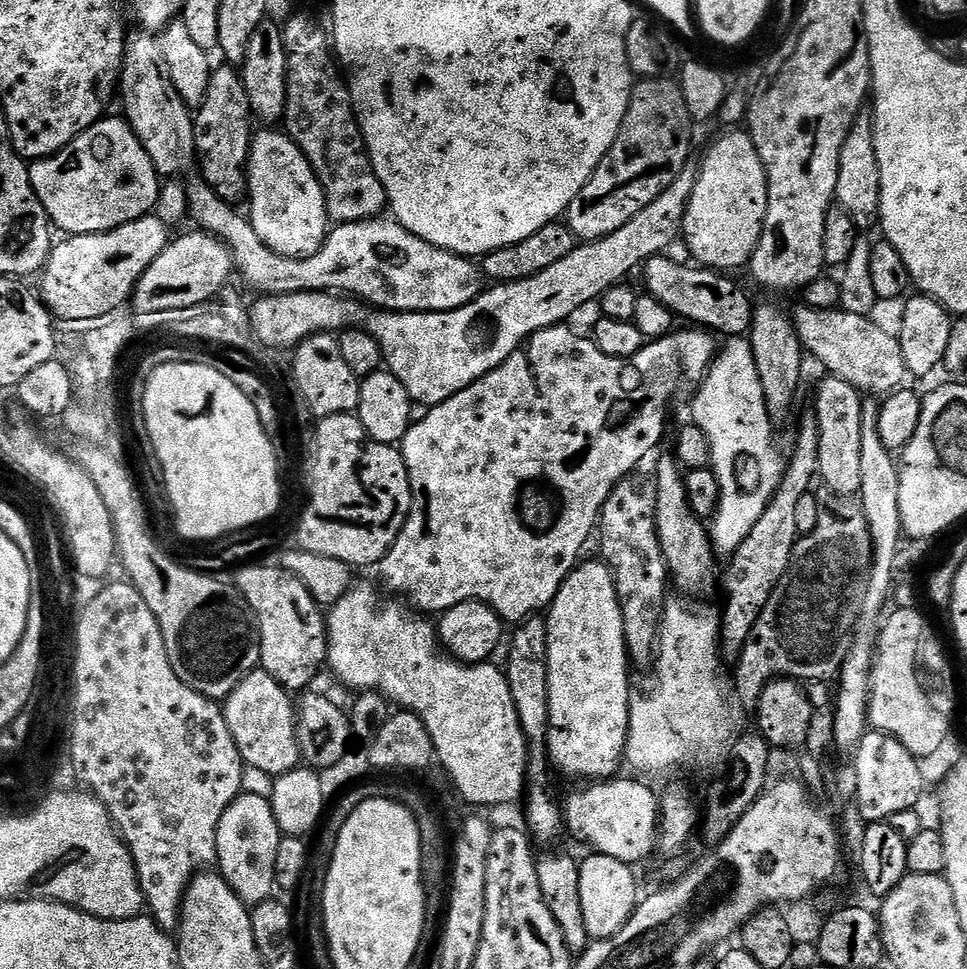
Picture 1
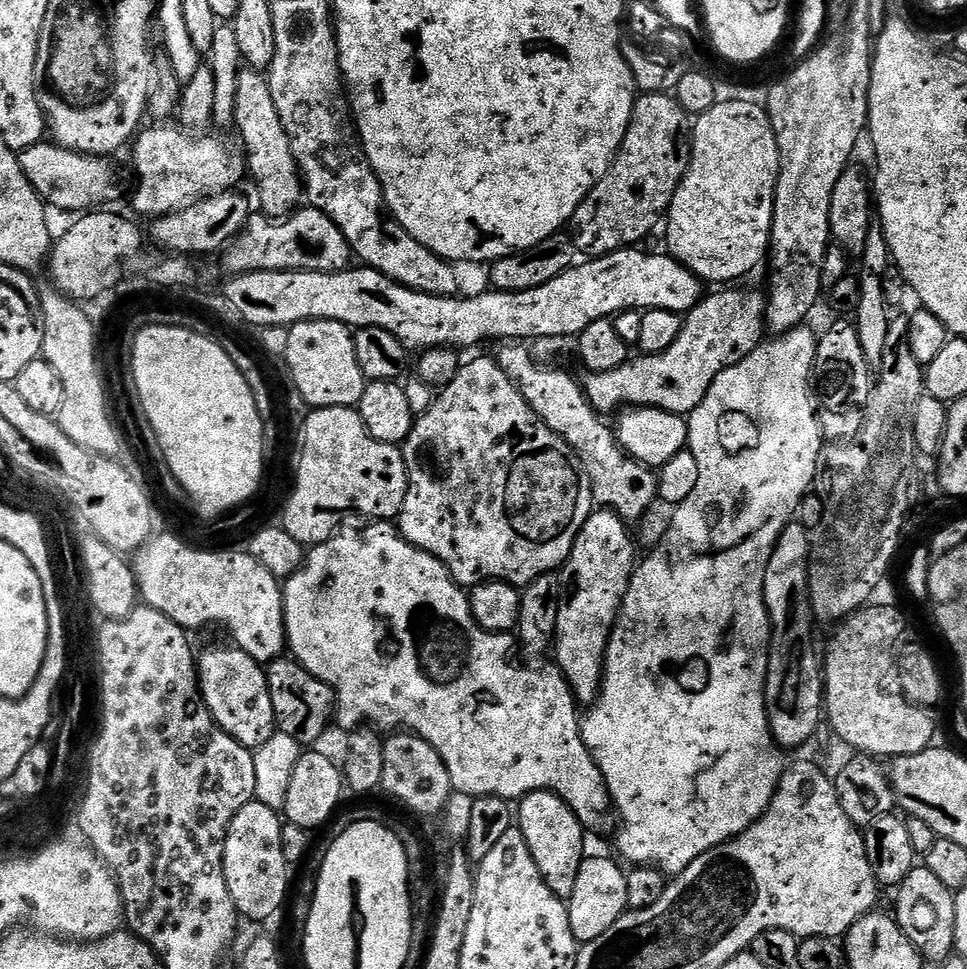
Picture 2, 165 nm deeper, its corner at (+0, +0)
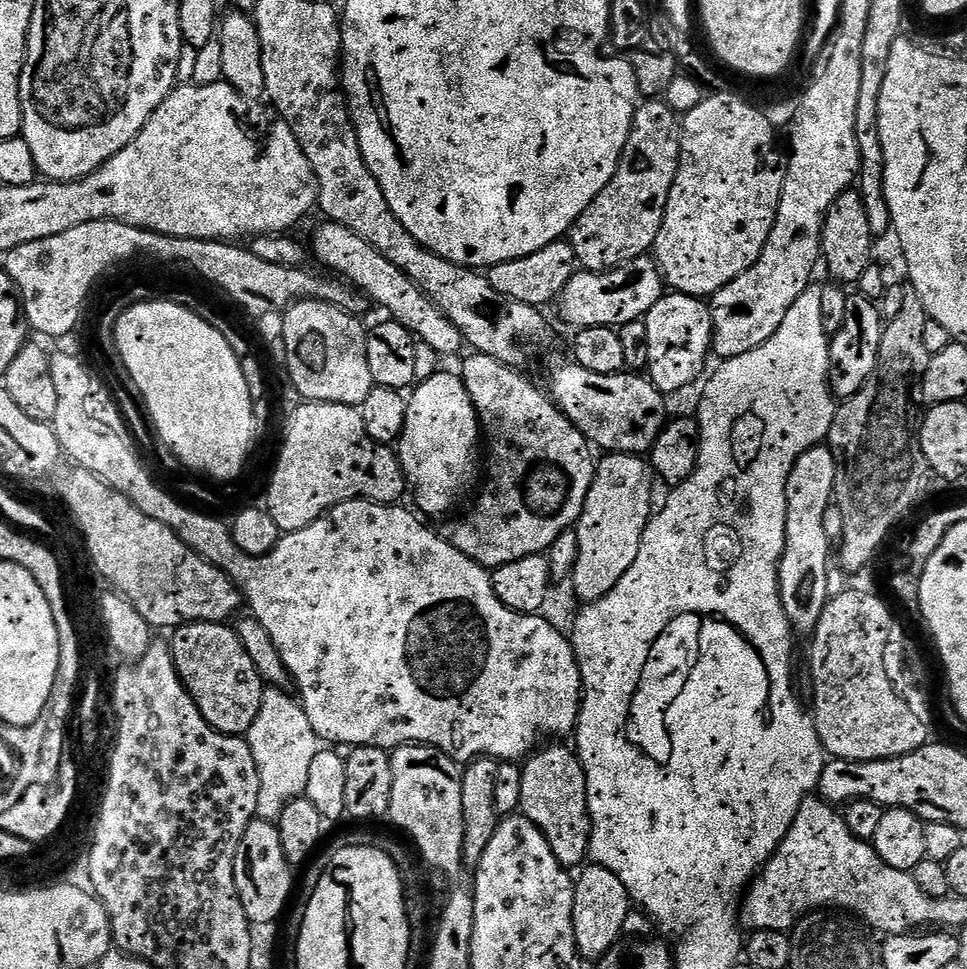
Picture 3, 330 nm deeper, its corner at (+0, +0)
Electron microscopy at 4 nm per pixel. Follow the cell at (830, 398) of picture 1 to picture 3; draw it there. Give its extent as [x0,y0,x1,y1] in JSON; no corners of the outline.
[828,294,884,398]

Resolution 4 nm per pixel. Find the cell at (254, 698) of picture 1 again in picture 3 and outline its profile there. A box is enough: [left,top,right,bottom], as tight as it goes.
[170,623,266,737]

